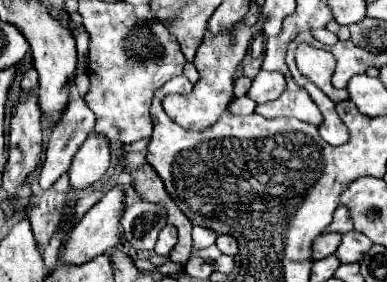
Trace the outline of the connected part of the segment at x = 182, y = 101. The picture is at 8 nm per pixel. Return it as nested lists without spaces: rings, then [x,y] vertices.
[[[239,21],[219,33],[205,31],[203,43],[199,45],[197,57],[193,61],[201,73],[201,79],[197,81],[191,95],[169,95],[163,101],[163,109],[167,111],[167,115],[185,129],[203,129],[215,123],[223,113],[223,109],[233,99],[233,77],[239,63],[247,55],[251,39],[253,39],[253,27],[247,25],[245,21]]]

